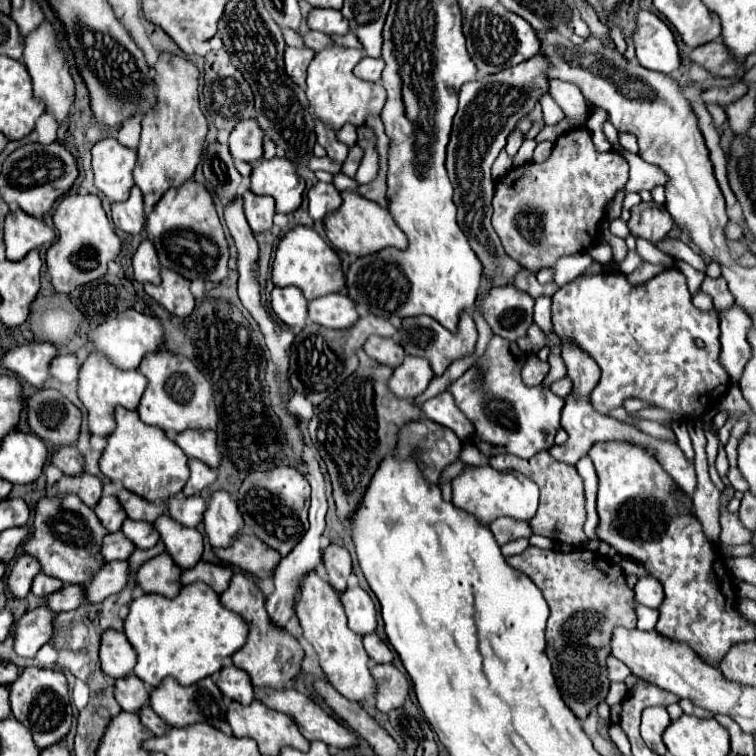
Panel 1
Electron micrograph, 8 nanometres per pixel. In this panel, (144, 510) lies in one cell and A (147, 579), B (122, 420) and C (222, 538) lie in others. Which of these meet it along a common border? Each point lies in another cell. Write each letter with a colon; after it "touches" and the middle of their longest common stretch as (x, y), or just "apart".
A: apart
B: touches (141, 496)
C: apart

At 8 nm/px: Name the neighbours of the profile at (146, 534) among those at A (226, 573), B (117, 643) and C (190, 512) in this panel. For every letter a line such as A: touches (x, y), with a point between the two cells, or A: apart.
A: apart
B: apart
C: apart

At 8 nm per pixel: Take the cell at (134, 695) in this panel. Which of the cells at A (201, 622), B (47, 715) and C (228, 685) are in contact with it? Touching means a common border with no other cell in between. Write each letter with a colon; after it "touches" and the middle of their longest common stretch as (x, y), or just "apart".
A: touches (141, 680)
B: apart
C: apart

